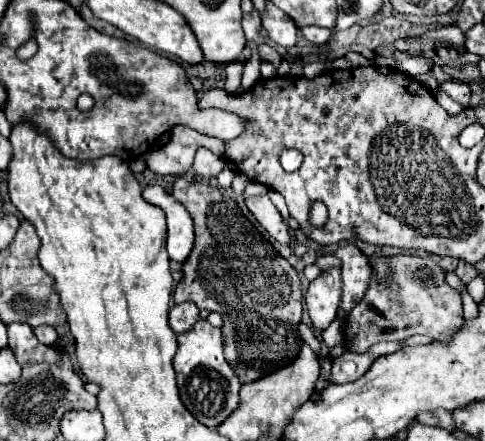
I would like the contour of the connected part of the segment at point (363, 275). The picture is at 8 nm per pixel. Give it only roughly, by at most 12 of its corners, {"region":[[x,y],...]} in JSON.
{"region":[[347,244],[335,250],[343,262],[339,318],[365,296],[371,268],[367,256]]}

